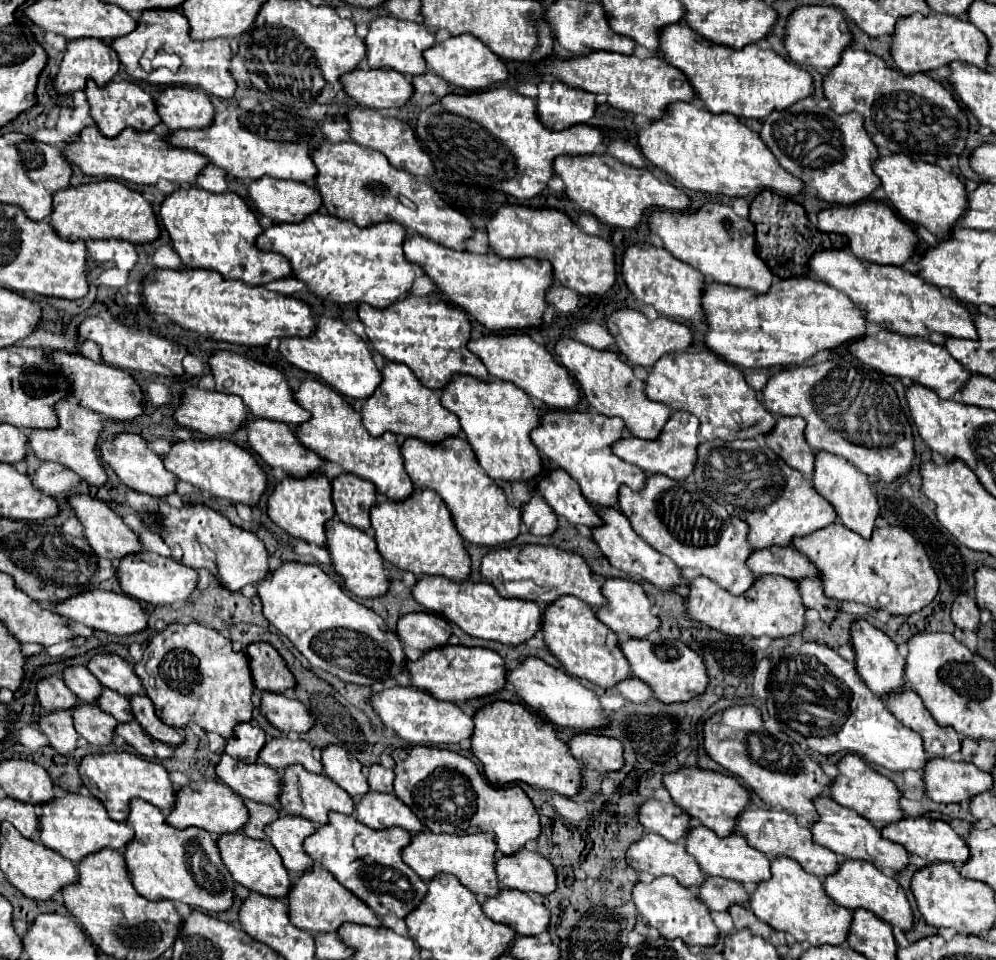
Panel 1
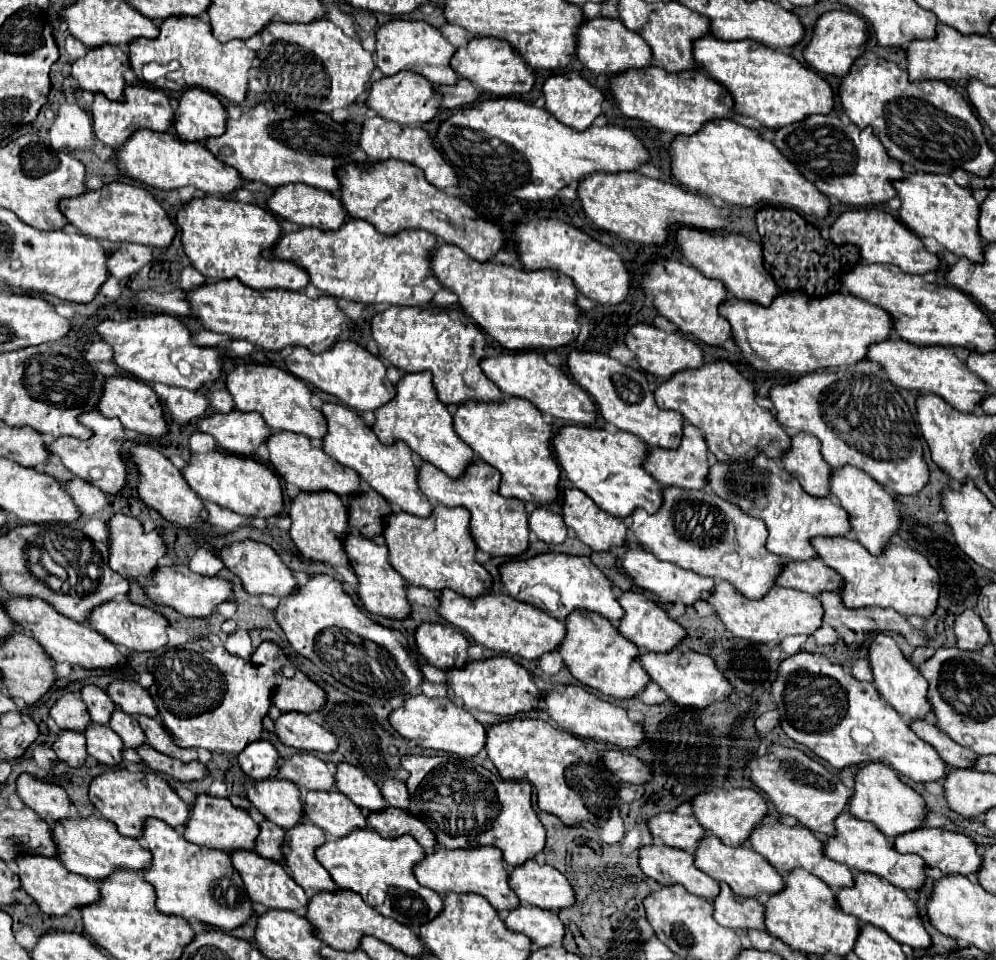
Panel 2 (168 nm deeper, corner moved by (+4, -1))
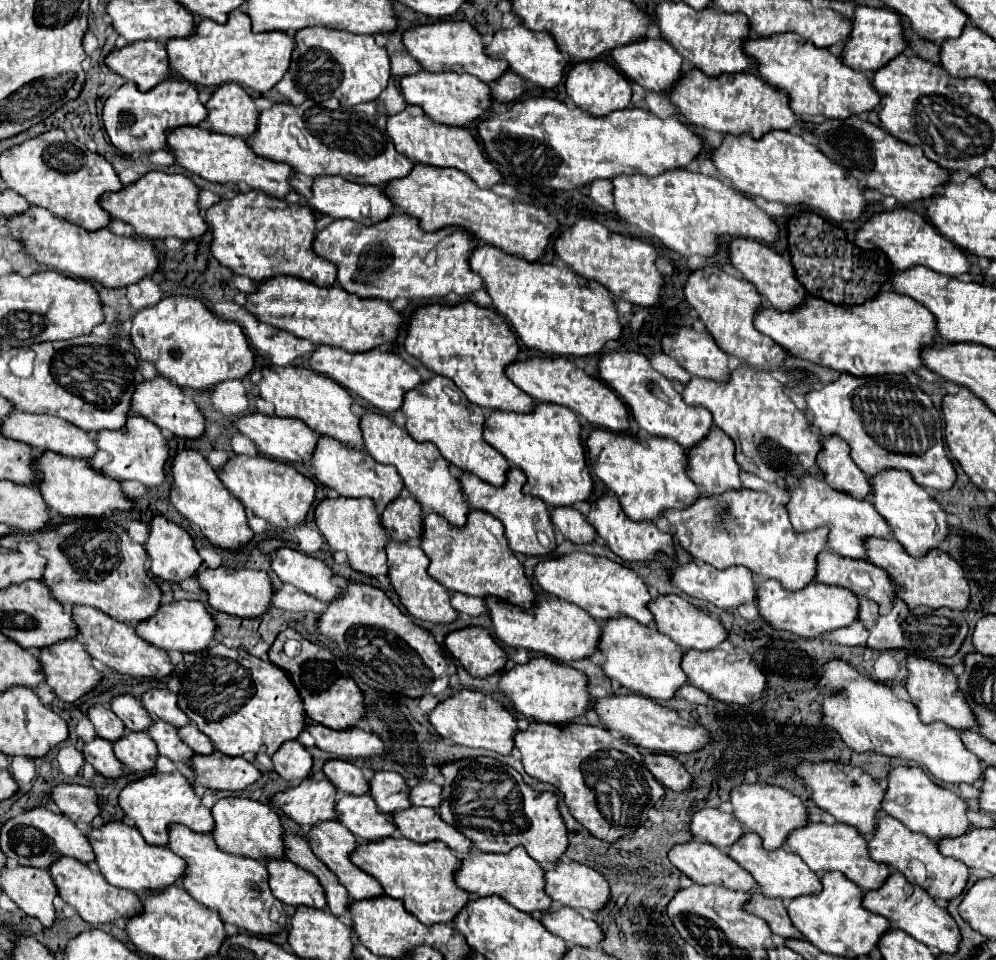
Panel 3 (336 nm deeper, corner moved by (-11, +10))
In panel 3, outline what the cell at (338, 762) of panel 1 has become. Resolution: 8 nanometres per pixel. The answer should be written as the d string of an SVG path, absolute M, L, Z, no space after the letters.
M377 772L371 780L371 796L381 812L395 814L399 810L405 810L411 806L409 800L409 786L403 776L397 772Z

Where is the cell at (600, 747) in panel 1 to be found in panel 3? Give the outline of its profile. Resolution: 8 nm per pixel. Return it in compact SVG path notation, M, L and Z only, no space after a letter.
M645 754L645 766L653 772L653 776L669 790L683 792L689 790L693 784L691 774L681 766L681 762L667 754Z

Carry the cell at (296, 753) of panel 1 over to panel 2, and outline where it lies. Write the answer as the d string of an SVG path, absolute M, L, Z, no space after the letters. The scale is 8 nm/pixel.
M308 751L280 759L280 777L296 783L302 791L334 789L334 773L328 765Z

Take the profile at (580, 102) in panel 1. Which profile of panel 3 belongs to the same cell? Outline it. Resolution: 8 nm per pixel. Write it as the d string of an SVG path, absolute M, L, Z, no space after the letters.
M603 60L579 62L577 66L573 66L573 70L569 72L569 76L565 80L565 88L567 88L567 94L571 96L571 100L581 110L585 110L593 116L605 116L613 110L625 110L631 102L631 84L613 64L607 64Z

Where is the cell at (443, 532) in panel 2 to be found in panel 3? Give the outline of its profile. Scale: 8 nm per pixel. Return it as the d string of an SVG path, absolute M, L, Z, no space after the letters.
M475 510L469 512L467 524L459 528L449 524L443 516L427 514L423 518L423 530L425 532L421 538L421 548L431 560L429 574L449 592L477 596L483 600L487 596L495 596L499 600L507 600L523 608L535 604L537 594L525 576L523 564L507 544L503 524L495 516Z

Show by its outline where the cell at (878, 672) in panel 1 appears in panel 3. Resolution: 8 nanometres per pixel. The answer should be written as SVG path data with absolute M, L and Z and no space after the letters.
M911 656L907 660L907 670L909 670L909 678L907 678L907 692L913 698L913 702L919 708L919 716L923 722L945 722L951 728L963 732L963 730L977 730L979 722L971 710L971 706L967 704L967 698L963 696L963 692L959 692L959 684L957 684L957 676L939 662L923 662L915 656Z

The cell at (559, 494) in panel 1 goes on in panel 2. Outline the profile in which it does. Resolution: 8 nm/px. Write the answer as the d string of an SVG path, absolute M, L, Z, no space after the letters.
M564 489L562 517L564 517L566 527L574 529L576 537L582 543L586 543L588 547L592 547L594 551L606 551L612 545L624 545L624 541L626 541L626 525L624 525L624 521L616 519L610 513L596 507L596 503L586 493L582 493L580 489Z

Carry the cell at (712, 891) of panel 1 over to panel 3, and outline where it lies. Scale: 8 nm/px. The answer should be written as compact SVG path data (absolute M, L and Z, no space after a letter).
M753 894L745 908L747 908L747 912L767 920L771 930L775 934L779 934L781 938L785 938L785 940L787 938L803 938L803 934L791 924L783 900L779 900L779 898L765 898L761 894Z

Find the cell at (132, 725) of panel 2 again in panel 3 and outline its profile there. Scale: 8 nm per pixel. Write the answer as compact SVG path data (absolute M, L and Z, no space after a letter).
M155 720L153 726L149 728L149 736L157 742L157 748L159 748L159 754L161 756L165 756L165 758L169 758L173 762L179 762L183 766L191 766L193 752L179 738L175 726L165 724L163 720Z

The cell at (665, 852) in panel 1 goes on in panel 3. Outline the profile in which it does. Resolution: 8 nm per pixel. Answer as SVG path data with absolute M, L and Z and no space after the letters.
M705 842L679 844L669 852L669 860L697 884L717 884L731 890L749 892L755 888L753 876L719 848Z

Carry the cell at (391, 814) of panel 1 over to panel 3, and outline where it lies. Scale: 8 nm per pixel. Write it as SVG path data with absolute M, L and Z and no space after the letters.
M407 808L393 814L399 834L417 844L427 844L433 840L445 842L451 850L467 856L473 850L471 840L467 840L455 826L441 820L433 808Z

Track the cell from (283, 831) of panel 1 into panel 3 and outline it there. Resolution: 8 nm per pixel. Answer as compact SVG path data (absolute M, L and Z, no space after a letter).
M331 820L331 822L319 822L315 824L309 834L307 834L307 840L309 840L309 846L313 850L313 854L325 862L327 868L331 868L331 872L339 878L339 882L347 888L349 896L353 900L371 900L371 898L379 898L383 896L383 888L381 884L369 876L367 872L363 872L361 868L357 868L353 862L351 862L351 854L355 852L355 846L357 846L357 838L337 820Z

